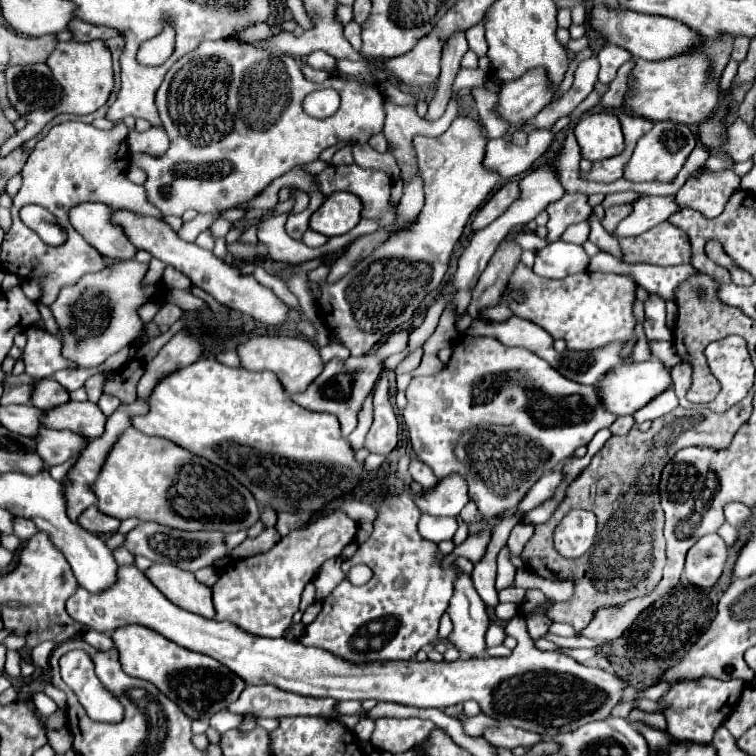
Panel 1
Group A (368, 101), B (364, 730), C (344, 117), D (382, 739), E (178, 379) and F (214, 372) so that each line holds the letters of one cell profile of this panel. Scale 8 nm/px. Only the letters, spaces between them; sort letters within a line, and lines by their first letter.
A C
B
D
E F

